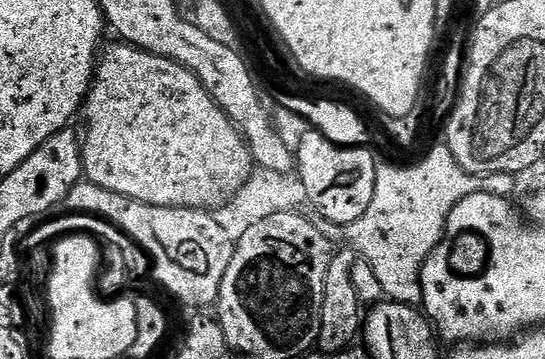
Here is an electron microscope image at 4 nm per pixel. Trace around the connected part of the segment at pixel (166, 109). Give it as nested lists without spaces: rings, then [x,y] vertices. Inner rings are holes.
[[[127,43],[115,44],[110,46],[108,50],[105,48],[99,54],[92,86],[88,88],[88,98],[84,100],[82,106],[82,117],[88,120],[88,126],[82,129],[84,177],[94,182],[98,187],[106,187],[106,191],[114,191],[118,195],[126,195],[130,199],[138,199],[142,203],[150,203],[158,207],[204,209],[205,207],[212,207],[208,205],[218,205],[214,207],[220,207],[231,202],[239,189],[247,183],[248,177],[251,176],[254,168],[252,152],[249,151],[244,136],[236,129],[235,123],[224,114],[222,107],[218,107],[218,103],[214,103],[214,99],[210,99],[206,87],[202,87],[202,83],[195,73],[190,72],[186,67],[182,67],[165,57],[148,53],[145,49],[137,49],[134,45]]]

